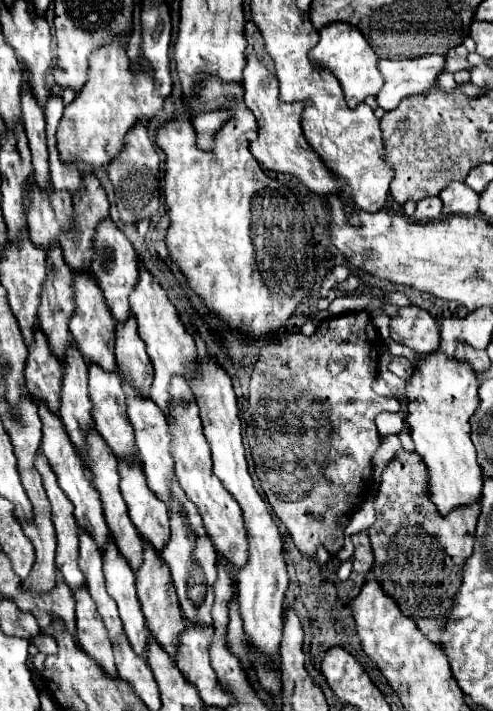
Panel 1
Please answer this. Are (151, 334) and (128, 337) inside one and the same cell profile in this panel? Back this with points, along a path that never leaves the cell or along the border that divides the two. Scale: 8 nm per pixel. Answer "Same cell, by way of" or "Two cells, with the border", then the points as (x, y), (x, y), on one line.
Two cells, with the border (132, 315), (136, 318), (138, 333), (146, 344), (148, 355), (152, 360), (154, 380), (149, 396)

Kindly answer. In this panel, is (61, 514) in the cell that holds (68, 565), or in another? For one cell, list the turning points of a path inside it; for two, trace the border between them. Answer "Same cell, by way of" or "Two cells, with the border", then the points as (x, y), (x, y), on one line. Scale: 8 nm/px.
Same cell, by way of (64, 540)

